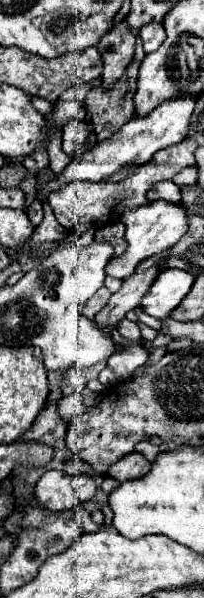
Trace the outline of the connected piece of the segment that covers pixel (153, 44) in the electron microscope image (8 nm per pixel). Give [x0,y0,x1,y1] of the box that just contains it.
[138,22,166,52]

